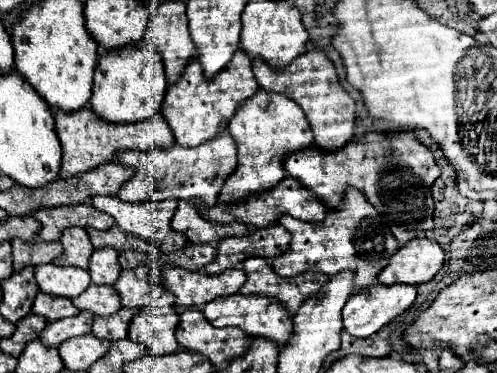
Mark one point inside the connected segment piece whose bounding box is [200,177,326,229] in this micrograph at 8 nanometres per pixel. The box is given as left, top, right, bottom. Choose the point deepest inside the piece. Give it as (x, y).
(289, 198)

